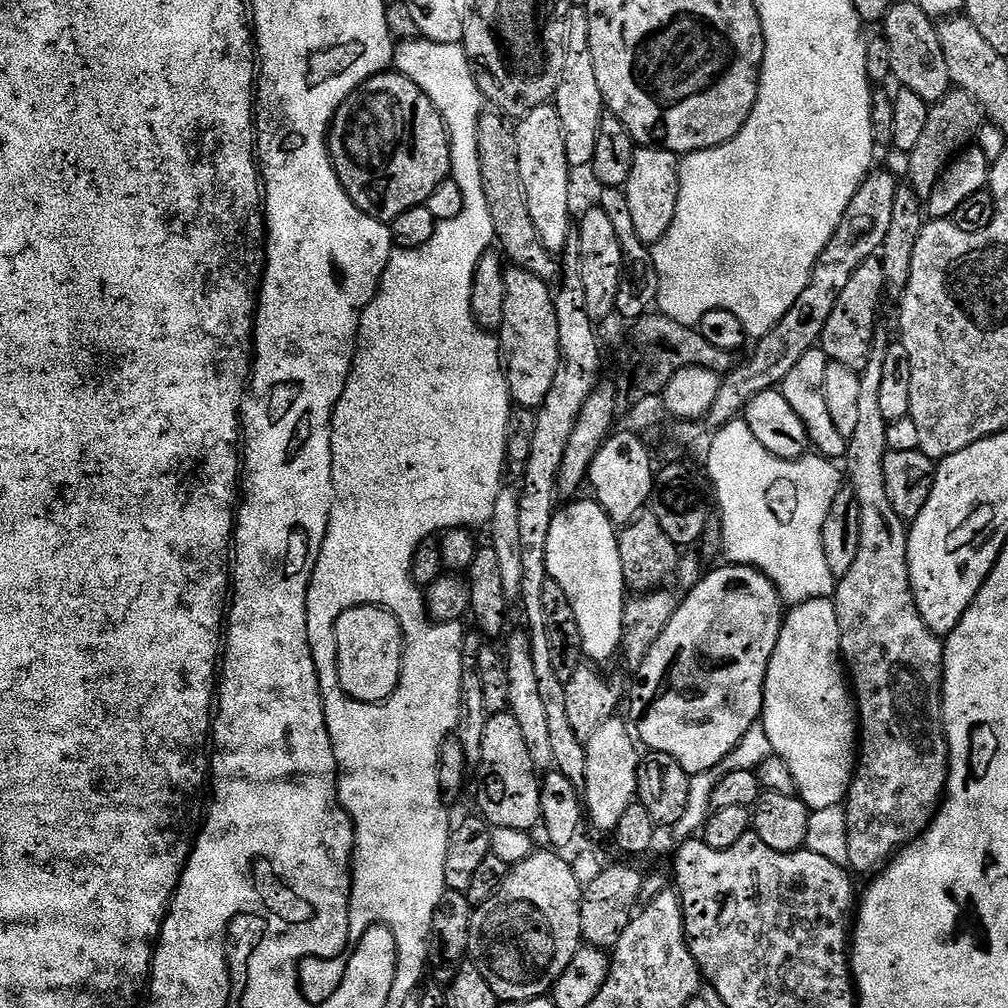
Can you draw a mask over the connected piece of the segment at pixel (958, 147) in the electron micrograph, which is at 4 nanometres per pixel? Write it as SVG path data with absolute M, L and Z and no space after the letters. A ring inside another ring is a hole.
M959 90L947 92L940 101L929 107L922 135L918 137L914 150L907 153L906 156L906 160L908 160L907 183L921 202L926 202L930 198L944 169L975 141L980 127L985 123L984 110L976 98Z

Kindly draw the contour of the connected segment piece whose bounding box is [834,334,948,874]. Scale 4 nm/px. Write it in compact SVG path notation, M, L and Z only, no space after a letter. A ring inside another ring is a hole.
M877 335L868 365L860 372L859 417L854 434L847 437L846 476L852 479L850 488L856 493L862 510L862 538L858 542L858 558L854 558L850 574L839 577L834 597L840 654L858 709L858 759L846 801L850 834L848 864L853 873L867 874L879 872L900 849L920 839L939 812L948 786L948 739L944 733L944 640L935 636L930 626L922 622L922 614L918 614L908 573L908 528L905 521L894 514L890 498L886 498L886 474L882 474L884 456L889 452L886 446L888 420L882 418L878 398L882 387L882 362L886 362L889 343L889 337Z

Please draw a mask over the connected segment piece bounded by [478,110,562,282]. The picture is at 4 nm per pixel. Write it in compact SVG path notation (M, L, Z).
M495 110L480 113L478 158L482 162L482 187L486 189L486 203L490 206L490 218L494 222L496 240L501 244L499 247L503 255L509 261L512 259L515 267L543 280L555 281L561 275L562 268L557 257L542 246L542 238L538 238L538 230L534 230L534 221L530 219L530 210L526 210L524 187L518 170L516 134L509 117Z

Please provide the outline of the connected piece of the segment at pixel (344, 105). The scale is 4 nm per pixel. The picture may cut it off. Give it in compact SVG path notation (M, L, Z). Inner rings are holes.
M395 70L379 72L360 84L340 104L328 129L328 157L346 194L370 218L390 222L419 204L427 204L438 182L452 175L448 127L442 114L410 78Z

